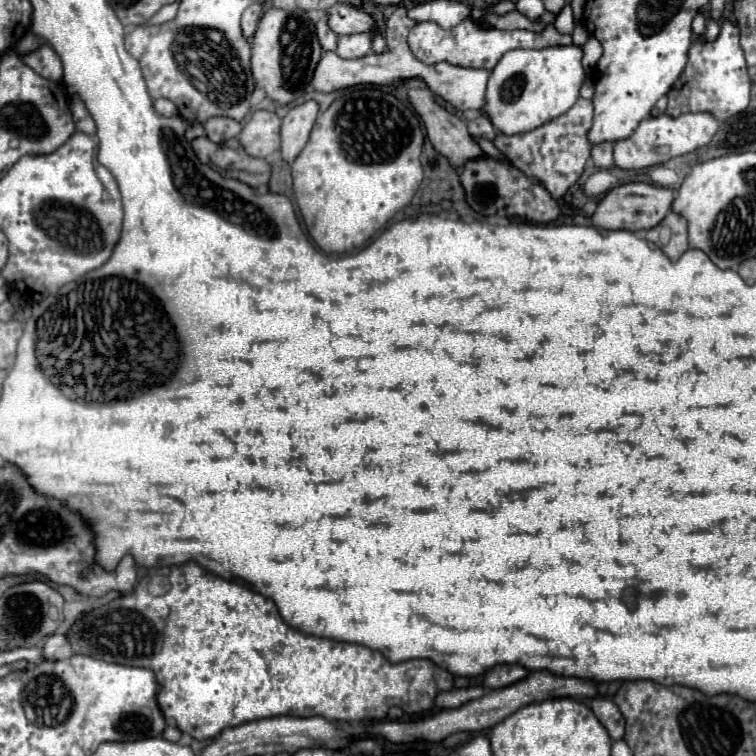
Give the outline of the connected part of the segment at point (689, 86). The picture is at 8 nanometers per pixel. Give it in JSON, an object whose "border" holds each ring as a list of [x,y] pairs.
{"border":[[[720,19],[720,35],[714,41],[698,37],[690,51],[688,63],[680,73],[678,81],[668,91],[666,113],[676,117],[682,113],[704,113],[708,111],[716,119],[730,119],[748,107],[750,103],[750,79],[746,71],[744,51],[740,47],[740,29],[728,21]]]}

